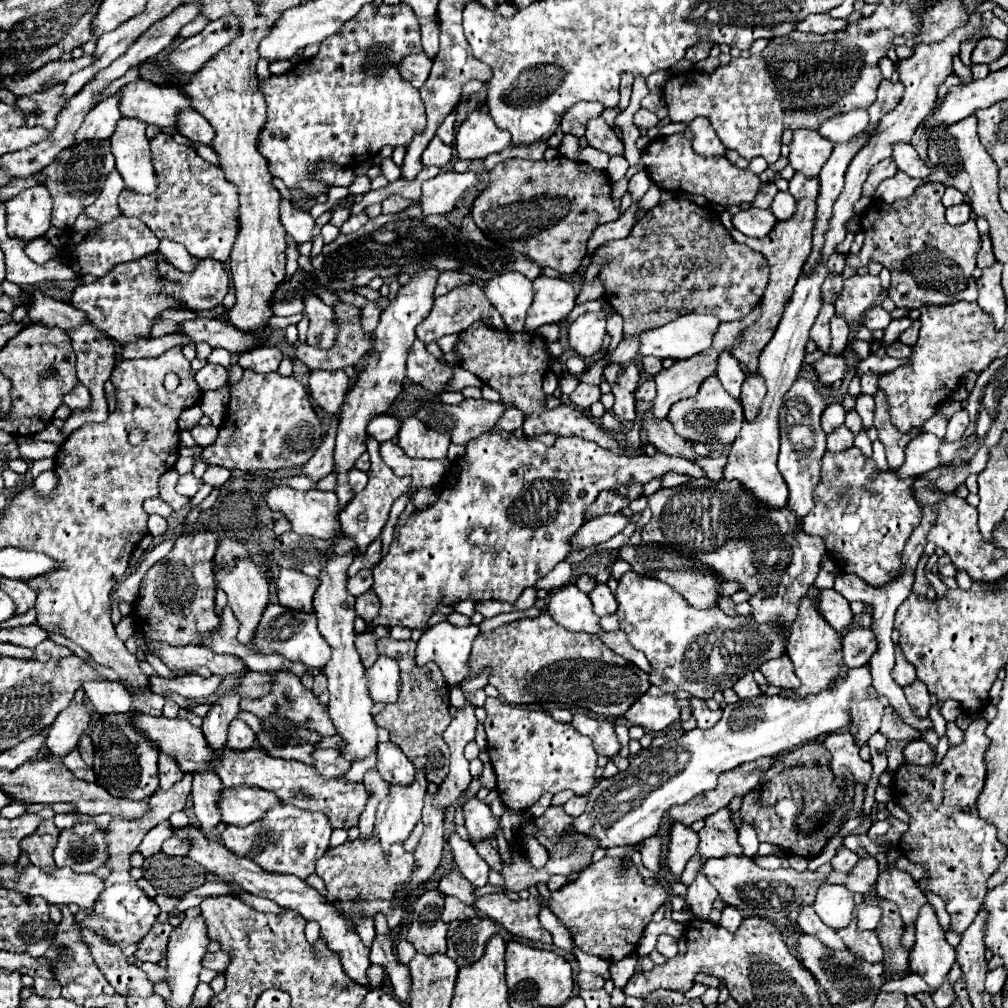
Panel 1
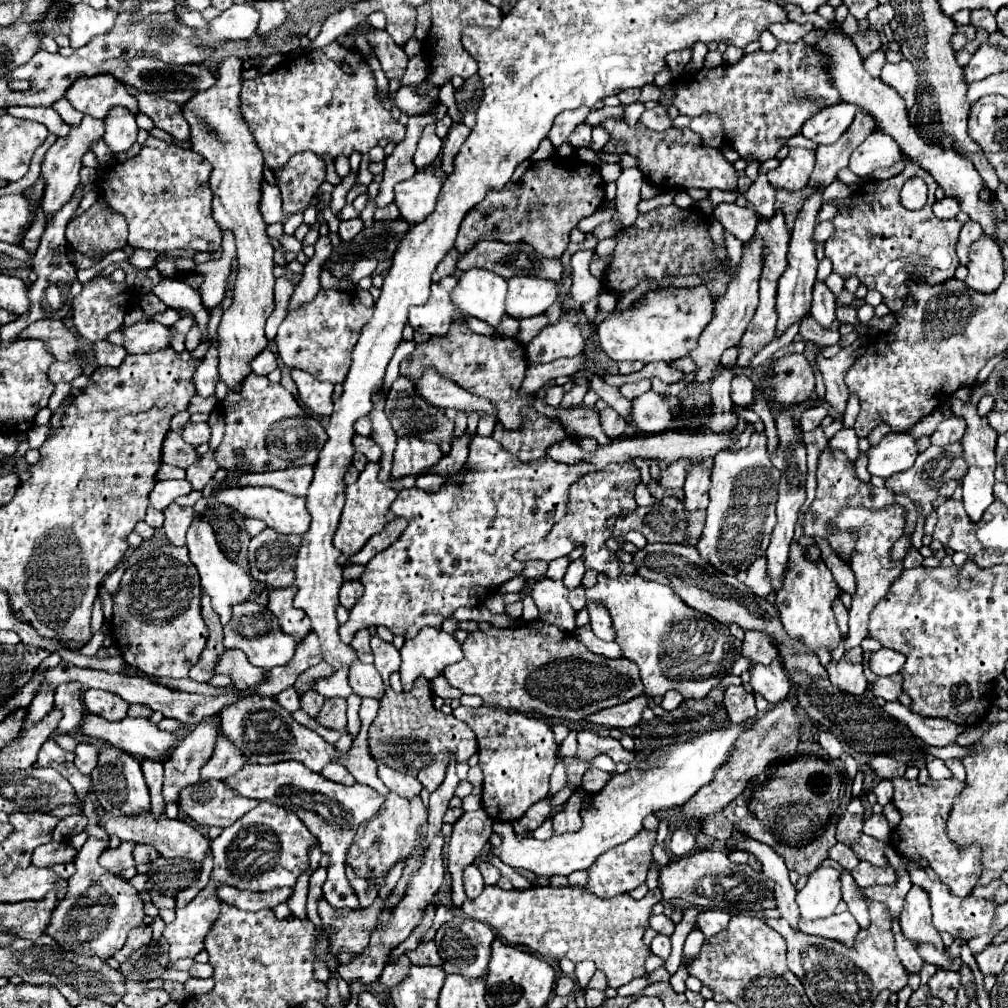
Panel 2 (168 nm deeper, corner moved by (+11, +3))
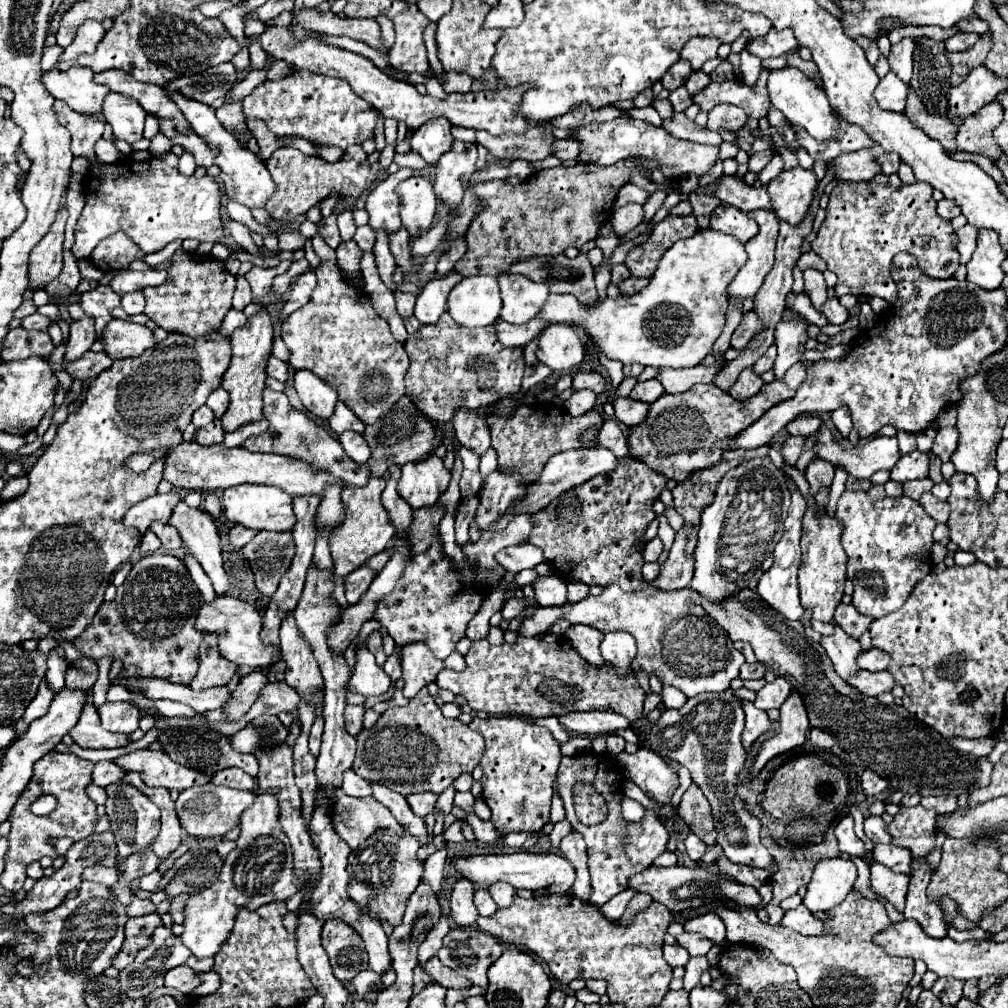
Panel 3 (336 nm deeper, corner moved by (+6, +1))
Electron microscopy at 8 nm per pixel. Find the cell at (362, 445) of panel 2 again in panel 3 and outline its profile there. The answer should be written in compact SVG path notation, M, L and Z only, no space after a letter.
M345 431L343 435L339 435L339 441L345 449L345 453L355 461L355 463L367 463L371 457L371 449L367 447L367 441L363 439L363 435L355 433L355 431Z

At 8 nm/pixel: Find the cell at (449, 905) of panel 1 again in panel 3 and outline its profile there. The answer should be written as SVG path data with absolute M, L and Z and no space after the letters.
M441 915L441 919L439 919L439 923L427 933L427 939L421 943L421 947L419 947L419 961L427 961L427 959L431 959L433 955L437 955L437 949L441 947L441 943L443 943L443 937L449 933L449 929L451 929L451 919L449 919L449 915Z

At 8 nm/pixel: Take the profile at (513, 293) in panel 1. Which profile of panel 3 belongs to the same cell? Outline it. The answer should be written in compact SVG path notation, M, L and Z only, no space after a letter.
M475 275L463 279L447 299L447 311L459 325L487 327L499 319L501 291L497 277Z

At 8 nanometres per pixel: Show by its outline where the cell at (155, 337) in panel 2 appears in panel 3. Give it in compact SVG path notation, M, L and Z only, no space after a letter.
M113 319L105 327L101 341L105 343L107 355L111 355L113 359L139 357L143 351L155 345L155 337L149 327L121 319Z

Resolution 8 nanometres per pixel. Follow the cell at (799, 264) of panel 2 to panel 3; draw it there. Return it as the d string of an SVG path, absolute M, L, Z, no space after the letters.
M787 307L787 313L777 323L775 329L775 345L777 345L777 359L775 359L775 375L783 377L783 373L799 361L801 353L805 351L807 341L807 327L809 321L801 317L793 307Z

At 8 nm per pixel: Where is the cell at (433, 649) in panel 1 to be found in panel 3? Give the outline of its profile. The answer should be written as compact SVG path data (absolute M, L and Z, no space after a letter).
M409 643L401 647L401 655L403 655L401 669L405 679L403 695L409 699L415 697L421 691L421 687L435 681L441 669L445 667L453 671L465 669L465 659L461 653L453 651L447 659L435 659L435 655L431 655L431 649L425 643Z

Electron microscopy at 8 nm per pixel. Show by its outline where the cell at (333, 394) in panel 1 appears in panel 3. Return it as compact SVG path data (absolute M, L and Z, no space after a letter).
M307 369L295 373L295 389L309 413L313 413L321 419L329 419L329 415L333 413L333 407L337 403L335 389L331 389L315 373L311 373Z

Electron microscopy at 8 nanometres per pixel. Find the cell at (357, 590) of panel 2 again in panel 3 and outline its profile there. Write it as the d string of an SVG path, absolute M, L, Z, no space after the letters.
M359 567L351 575L345 577L345 595L347 595L349 605L355 605L359 601L359 597L367 591L373 577L375 577L375 573L367 567Z

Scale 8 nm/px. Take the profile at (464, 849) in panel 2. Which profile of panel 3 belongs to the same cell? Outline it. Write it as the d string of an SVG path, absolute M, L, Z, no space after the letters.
M459 877L451 893L451 915L455 925L473 927L477 919L477 907L473 905L473 883Z

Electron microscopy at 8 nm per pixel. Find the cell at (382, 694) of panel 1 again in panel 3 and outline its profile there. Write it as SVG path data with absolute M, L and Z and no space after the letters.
M365 647L357 649L357 665L355 671L347 683L351 693L361 693L365 697L369 695L385 695L391 685L391 679L385 675L385 671L375 663L375 657Z

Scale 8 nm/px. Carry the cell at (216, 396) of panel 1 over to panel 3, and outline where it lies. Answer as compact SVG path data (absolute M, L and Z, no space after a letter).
M203 405L203 407L199 407L199 411L195 411L195 415L193 415L193 425L195 425L195 427L203 427L203 425L211 423L213 419L215 419L213 411Z

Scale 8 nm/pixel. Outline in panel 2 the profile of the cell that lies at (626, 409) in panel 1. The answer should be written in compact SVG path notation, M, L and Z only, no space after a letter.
M608 407L600 411L600 425L610 439L620 439L626 431L626 421L618 413L614 413L614 409Z

